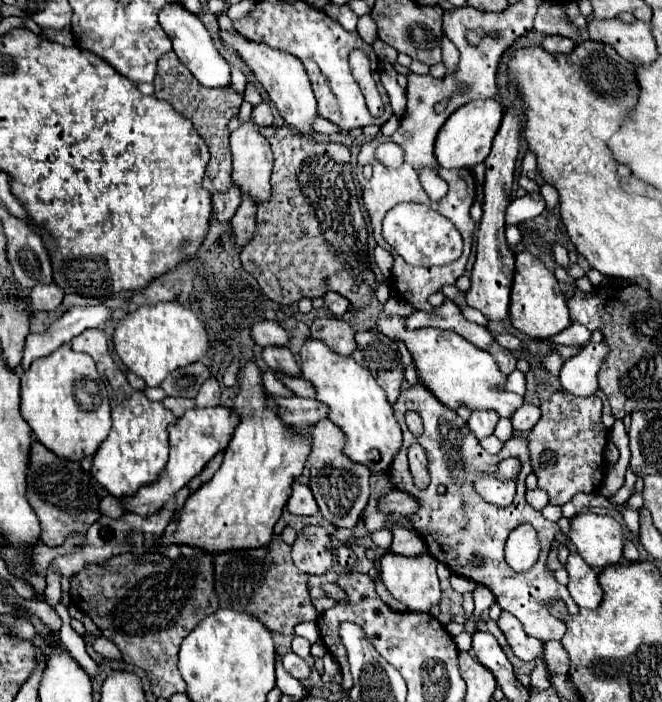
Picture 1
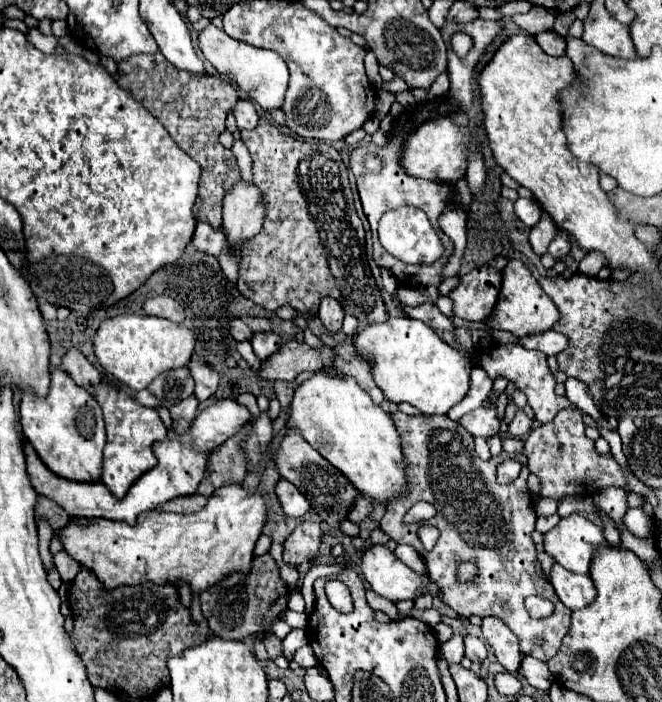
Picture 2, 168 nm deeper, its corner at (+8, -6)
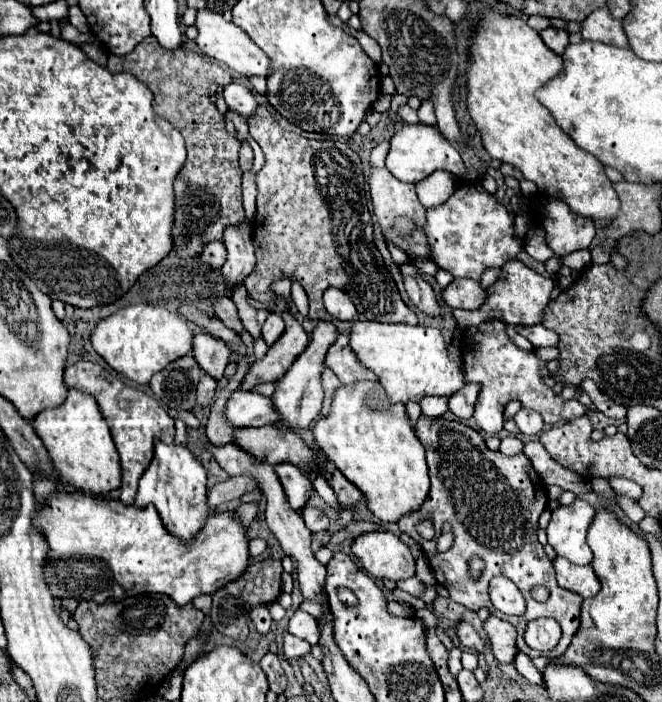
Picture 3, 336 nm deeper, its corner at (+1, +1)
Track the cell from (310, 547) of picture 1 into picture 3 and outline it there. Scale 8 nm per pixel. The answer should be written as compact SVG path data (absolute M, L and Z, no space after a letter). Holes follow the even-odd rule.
M305 505L303 511L301 511L301 515L303 515L303 519L305 519L305 525L307 525L313 533L323 531L325 527L329 527L329 517L327 517L321 509L317 509L317 507Z

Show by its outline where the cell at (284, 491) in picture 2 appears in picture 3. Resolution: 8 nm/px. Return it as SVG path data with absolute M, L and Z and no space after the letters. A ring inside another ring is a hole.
M279 463L273 469L275 469L275 473L277 473L277 477L279 477L281 485L283 485L283 491L287 495L287 499L289 499L289 505L295 511L303 509L309 495L311 495L311 491L313 491L309 479L305 479L301 475L301 471L291 463Z

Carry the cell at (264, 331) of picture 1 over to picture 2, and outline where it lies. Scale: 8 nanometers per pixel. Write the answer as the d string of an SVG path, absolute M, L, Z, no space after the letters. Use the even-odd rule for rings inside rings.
M236 318L236 322L230 324L230 334L232 334L236 340L240 340L240 342L252 338L252 330L250 330L242 320L238 320L238 318Z

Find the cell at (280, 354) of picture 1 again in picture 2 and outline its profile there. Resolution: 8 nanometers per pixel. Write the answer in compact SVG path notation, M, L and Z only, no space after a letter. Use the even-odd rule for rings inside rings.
M258 332L258 334L254 334L254 338L250 342L252 342L252 348L254 348L254 354L260 360L268 360L272 354L278 352L278 348L282 344L280 336L274 334L274 332Z

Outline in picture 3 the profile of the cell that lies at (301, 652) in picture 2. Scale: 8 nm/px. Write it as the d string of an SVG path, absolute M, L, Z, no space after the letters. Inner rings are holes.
M291 633L283 635L283 655L287 659L300 658L302 653L307 654L309 651L311 651L311 645L305 643L303 639L293 637Z

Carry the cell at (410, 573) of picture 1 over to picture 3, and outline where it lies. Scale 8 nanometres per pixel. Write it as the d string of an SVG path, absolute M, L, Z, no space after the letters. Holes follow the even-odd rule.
M371 531L355 537L351 553L375 579L409 579L415 575L415 559L409 547L393 533Z

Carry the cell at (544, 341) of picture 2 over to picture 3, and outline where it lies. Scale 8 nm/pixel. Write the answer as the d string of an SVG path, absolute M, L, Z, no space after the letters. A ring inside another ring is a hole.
M519 325L519 327L515 327L515 331L523 337L527 337L533 343L533 347L537 347L537 349L539 347L553 347L559 341L557 333L545 329L543 325L529 325L529 327Z

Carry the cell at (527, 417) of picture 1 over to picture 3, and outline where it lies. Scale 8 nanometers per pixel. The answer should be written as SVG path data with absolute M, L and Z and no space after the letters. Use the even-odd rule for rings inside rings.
M521 409L521 411L513 417L513 421L517 423L519 431L521 431L523 435L529 435L529 437L539 435L539 433L543 431L543 427L545 427L545 423L543 423L543 419L541 419L539 413L535 413L535 411L525 411L525 409Z

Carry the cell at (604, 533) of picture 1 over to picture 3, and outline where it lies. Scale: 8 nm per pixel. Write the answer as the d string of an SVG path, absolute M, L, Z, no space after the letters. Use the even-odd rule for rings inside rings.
M575 499L571 505L559 505L547 525L549 545L557 555L575 565L589 565L593 553L585 541L587 529L595 517L595 509L585 499Z

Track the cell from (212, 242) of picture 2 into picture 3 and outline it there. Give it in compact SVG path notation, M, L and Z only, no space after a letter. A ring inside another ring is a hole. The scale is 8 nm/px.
M213 241L213 243L205 245L201 259L203 259L203 263L207 263L213 269L221 269L225 263L225 255L227 255L225 245L221 241Z

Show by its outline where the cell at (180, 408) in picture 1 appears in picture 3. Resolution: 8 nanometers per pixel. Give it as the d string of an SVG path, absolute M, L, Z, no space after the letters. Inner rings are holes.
M203 375L199 385L197 385L197 403L199 405L209 405L213 401L213 395L215 395L215 389L217 389L217 381L211 379L209 375Z

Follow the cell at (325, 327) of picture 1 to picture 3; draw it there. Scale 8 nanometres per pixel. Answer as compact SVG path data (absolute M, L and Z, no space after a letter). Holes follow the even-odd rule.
M283 311L281 317L285 321L285 333L269 347L263 359L257 359L251 365L241 389L253 389L259 383L275 383L285 375L285 371L289 371L297 355L301 355L301 351L307 347L307 335L301 323L289 315L289 311Z

